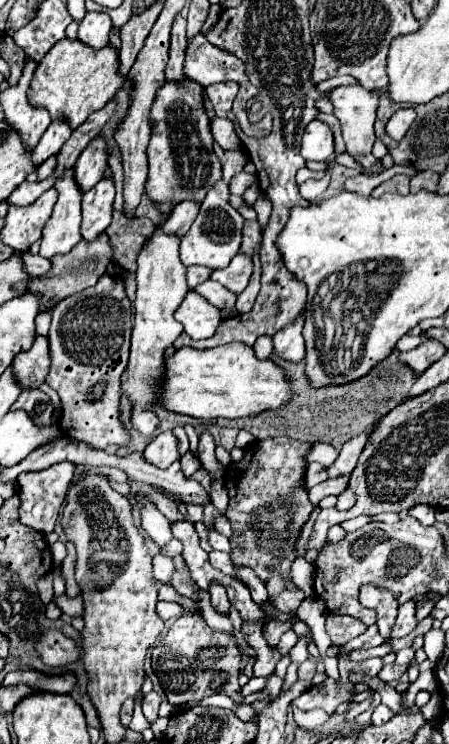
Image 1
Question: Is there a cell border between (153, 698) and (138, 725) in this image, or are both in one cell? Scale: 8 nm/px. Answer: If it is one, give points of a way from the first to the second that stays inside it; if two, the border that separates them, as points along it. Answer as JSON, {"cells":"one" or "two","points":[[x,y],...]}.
{"cells":"two","points":[[144,695],[141,708],[144,712],[144,717],[146,717],[146,719],[148,719],[150,723]]}

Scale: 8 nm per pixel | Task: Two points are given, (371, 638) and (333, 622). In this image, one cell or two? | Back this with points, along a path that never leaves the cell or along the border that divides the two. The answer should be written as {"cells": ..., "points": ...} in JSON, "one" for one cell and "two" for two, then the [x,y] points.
{"cells":"two","points":[[337,648],[344,646],[348,641],[350,641],[350,639],[359,637],[360,635],[362,635],[362,633],[365,633],[368,629],[368,626]]}

